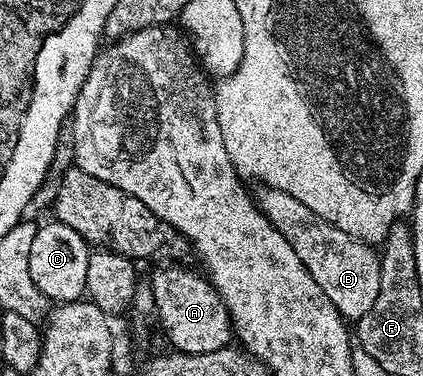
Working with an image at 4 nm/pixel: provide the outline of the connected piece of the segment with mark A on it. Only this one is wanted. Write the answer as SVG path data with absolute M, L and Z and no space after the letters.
M162 265L150 275L153 296L158 310L157 322L166 330L175 352L184 355L212 353L231 346L235 338L230 314L220 293L210 284L205 274L197 275L186 265Z

